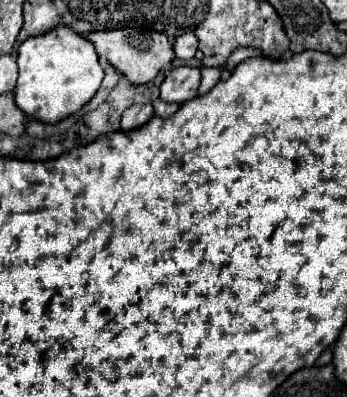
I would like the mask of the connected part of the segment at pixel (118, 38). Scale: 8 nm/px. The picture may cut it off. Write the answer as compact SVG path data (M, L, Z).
M113 29L113 31L95 31L83 35L95 45L95 51L101 59L111 63L121 75L125 75L131 83L149 83L155 75L169 67L173 61L173 47L167 35L157 31L141 31L141 29Z

